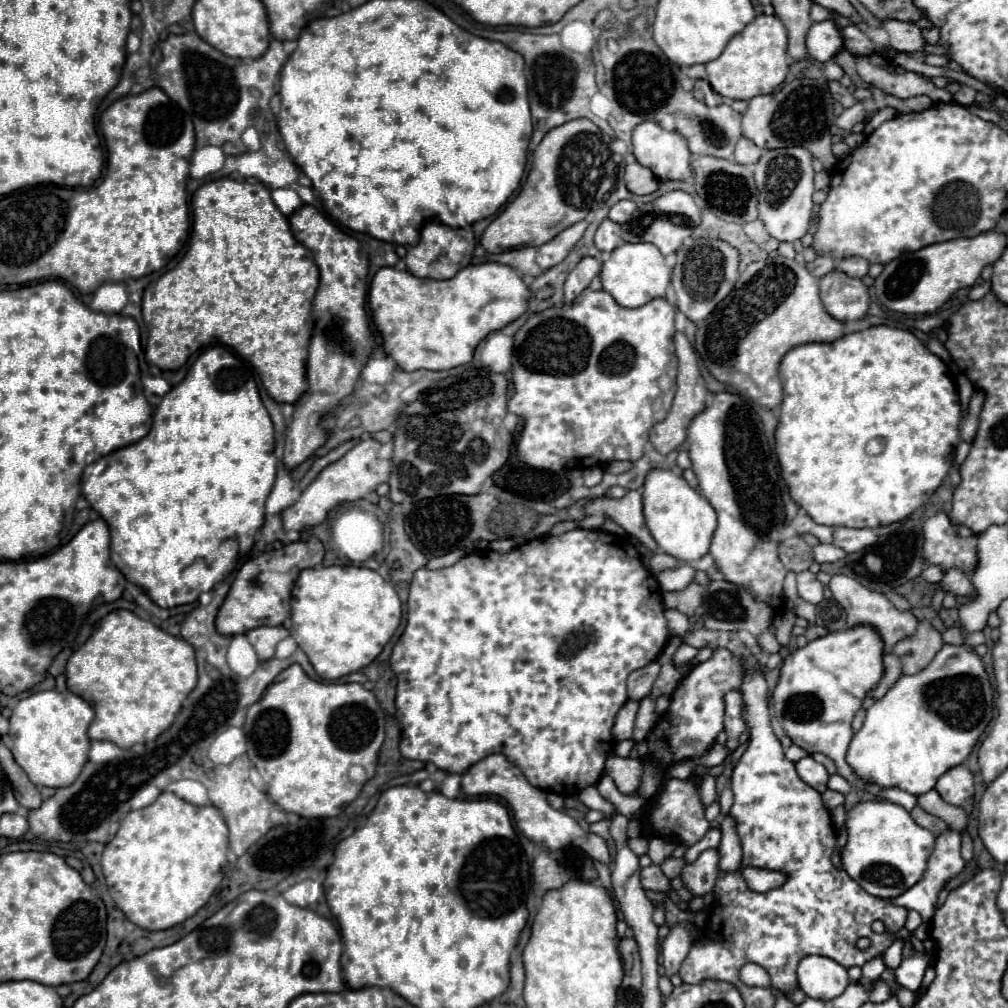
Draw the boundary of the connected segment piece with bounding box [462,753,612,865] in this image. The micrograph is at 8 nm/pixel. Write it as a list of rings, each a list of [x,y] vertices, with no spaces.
[[[492,753],[488,757],[484,757],[482,761],[474,763],[472,767],[468,767],[464,773],[462,773],[462,791],[466,795],[498,795],[502,799],[508,801],[508,805],[512,807],[514,815],[516,815],[516,825],[518,829],[534,843],[538,845],[544,845],[552,851],[556,849],[562,849],[570,843],[582,847],[592,859],[604,863],[604,865],[610,865],[612,863],[612,857],[610,857],[610,849],[606,845],[606,841],[594,833],[584,833],[582,827],[570,817],[566,815],[564,811],[556,811],[548,805],[548,799],[546,799],[546,793],[538,787],[532,787],[528,783],[528,779],[524,777],[524,773],[502,753]]]

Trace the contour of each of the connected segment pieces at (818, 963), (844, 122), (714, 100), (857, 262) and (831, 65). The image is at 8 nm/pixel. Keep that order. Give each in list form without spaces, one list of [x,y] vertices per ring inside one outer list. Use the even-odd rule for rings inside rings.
[[[808,955],[798,965],[798,987],[812,999],[834,999],[842,995],[848,983],[846,967],[828,957]]]
[[[860,101],[860,103],[856,103],[854,107],[844,109],[844,113],[836,119],[836,127],[840,127],[840,129],[852,129],[856,123],[864,121],[864,117],[866,117],[866,107],[864,107],[864,103]]]
[[[698,79],[698,81],[696,81],[694,93],[698,93],[698,95],[704,99],[704,103],[708,103],[708,105],[718,105],[718,103],[722,101],[722,97],[720,97],[720,95],[708,85],[708,81],[704,81],[704,79]]]
[[[848,257],[848,259],[842,259],[836,269],[848,273],[850,277],[862,279],[868,273],[868,267],[870,267],[870,263],[866,259],[862,259],[862,257]]]
[[[828,59],[828,61],[822,65],[822,73],[824,73],[826,81],[840,81],[842,75],[844,75],[844,69],[842,69],[834,59]]]

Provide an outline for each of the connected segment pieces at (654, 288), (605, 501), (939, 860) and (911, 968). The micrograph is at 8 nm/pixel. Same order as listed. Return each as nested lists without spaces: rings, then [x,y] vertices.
[[[624,243],[616,247],[610,257],[602,263],[602,285],[618,305],[622,307],[640,307],[656,297],[666,297],[666,291],[672,284],[671,268],[664,262],[664,255],[656,249],[656,245],[648,243]]]
[[[628,491],[622,499],[608,499],[608,497],[590,499],[584,505],[584,519],[578,521],[578,527],[602,529],[606,519],[612,519],[614,523],[618,523],[628,535],[636,537],[650,551],[658,549],[658,543],[654,541],[654,537],[650,535],[644,523],[640,491]]]
[[[946,829],[944,833],[940,833],[940,835],[936,837],[936,847],[934,847],[934,851],[932,851],[932,855],[930,855],[930,859],[928,859],[928,865],[926,865],[926,871],[924,871],[922,879],[920,879],[914,887],[910,887],[908,891],[904,891],[900,897],[890,899],[890,903],[892,903],[892,905],[900,905],[900,907],[904,907],[904,909],[914,909],[914,911],[918,911],[918,913],[922,915],[922,921],[924,921],[924,923],[930,923],[930,921],[932,921],[932,915],[934,915],[934,903],[936,903],[936,899],[938,899],[938,893],[940,893],[942,887],[944,887],[950,879],[954,879],[964,867],[966,867],[966,861],[964,861],[962,855],[960,855],[960,833],[954,831],[954,829]]]
[[[916,951],[912,957],[902,959],[902,965],[894,971],[896,981],[902,987],[908,987],[910,991],[918,991],[922,985],[926,967],[928,967],[928,955]]]

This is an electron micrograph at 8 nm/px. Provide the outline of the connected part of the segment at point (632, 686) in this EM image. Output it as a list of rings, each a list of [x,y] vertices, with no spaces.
[[[652,661],[644,669],[630,673],[630,677],[628,677],[628,699],[644,699],[650,693],[658,673],[660,673],[658,661]]]

